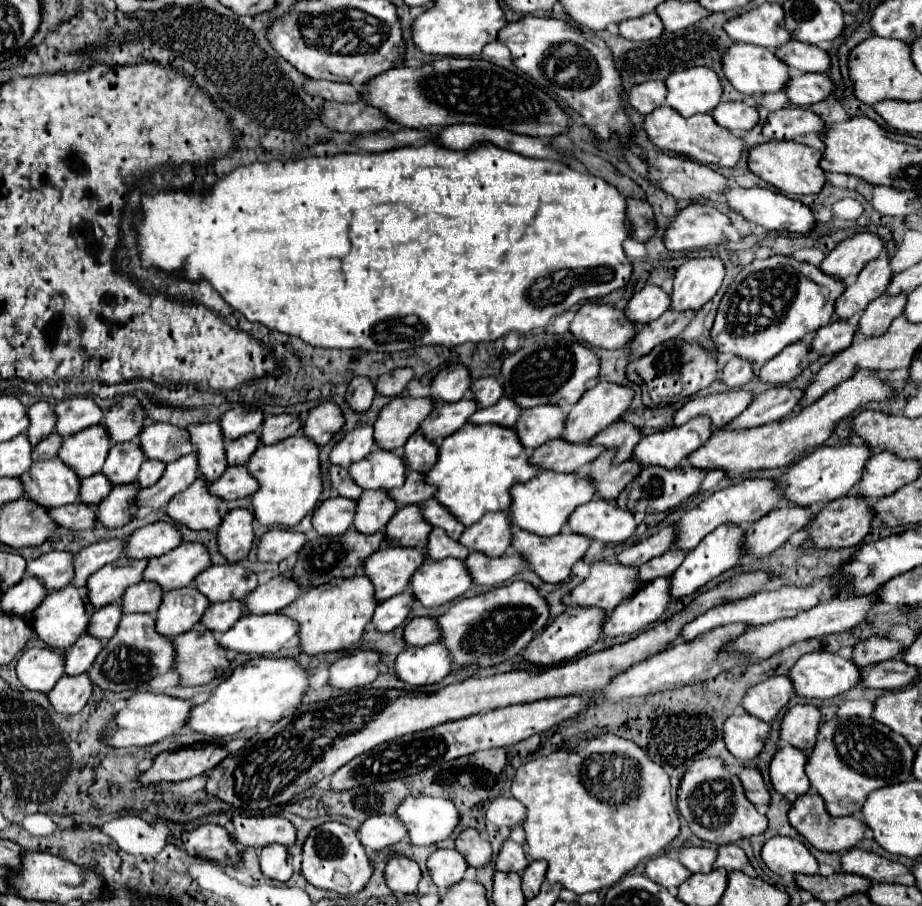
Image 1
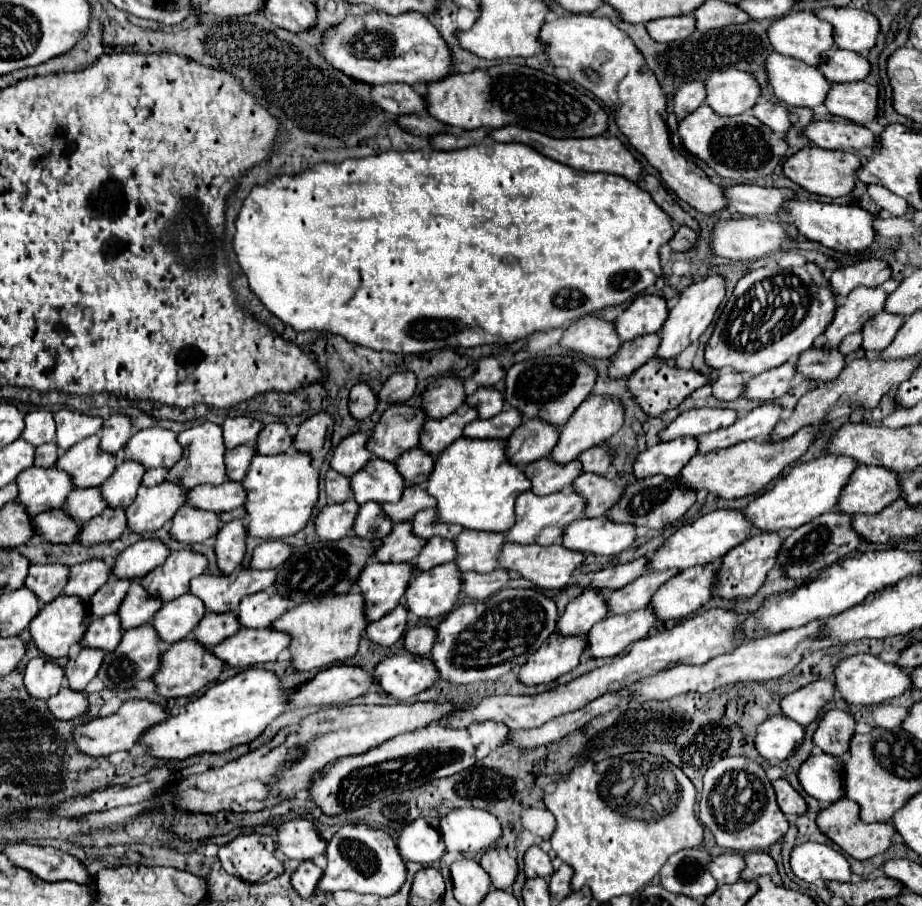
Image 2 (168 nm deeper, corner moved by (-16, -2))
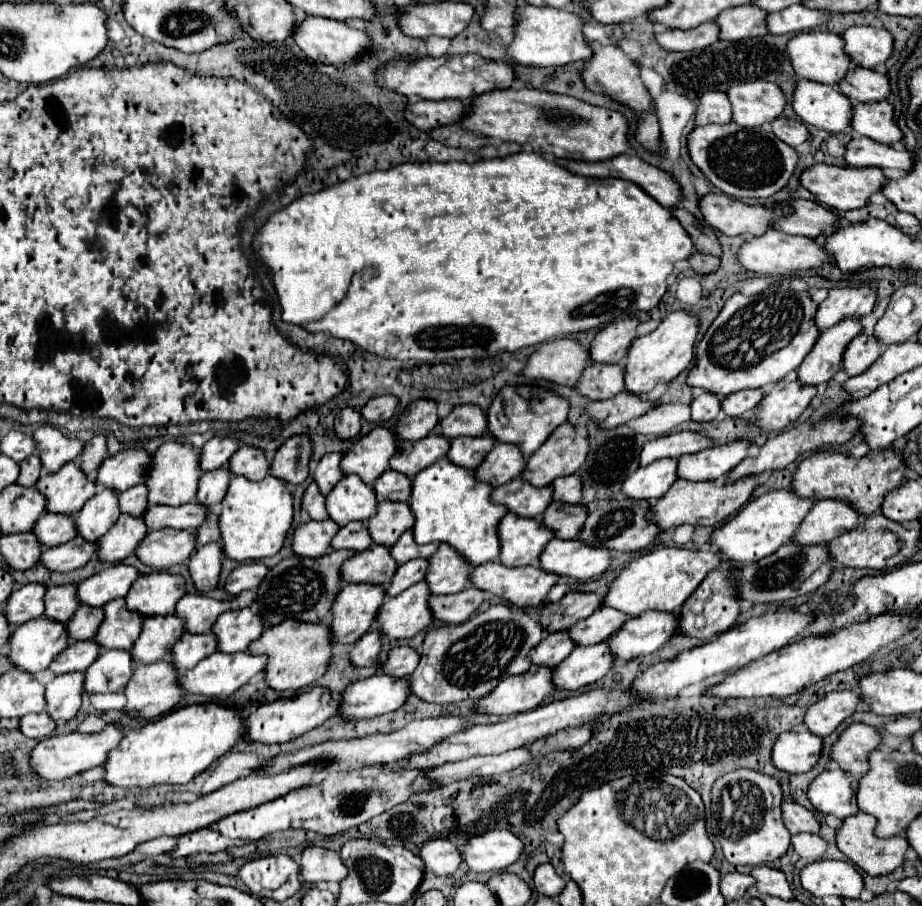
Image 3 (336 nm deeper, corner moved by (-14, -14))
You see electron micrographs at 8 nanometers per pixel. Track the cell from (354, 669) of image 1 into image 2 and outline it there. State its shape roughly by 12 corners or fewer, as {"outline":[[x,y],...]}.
{"outline":[[336,664],[304,682],[294,706],[348,704],[366,694],[374,676]]}

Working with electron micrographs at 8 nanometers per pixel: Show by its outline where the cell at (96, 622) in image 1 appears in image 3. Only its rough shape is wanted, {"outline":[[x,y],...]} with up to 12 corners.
{"outline":[[94,640],[72,642],[48,668],[56,676],[84,672],[98,656]]}

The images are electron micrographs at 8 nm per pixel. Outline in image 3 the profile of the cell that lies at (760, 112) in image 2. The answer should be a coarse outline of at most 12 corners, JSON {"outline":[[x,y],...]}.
{"outline":[[776,118],[772,130],[788,146],[810,138],[804,122]]}

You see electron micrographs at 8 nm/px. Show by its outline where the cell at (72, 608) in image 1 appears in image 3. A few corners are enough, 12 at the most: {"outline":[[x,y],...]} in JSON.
{"outline":[[34,618],[12,630],[12,666],[36,674],[66,648],[66,628]]}

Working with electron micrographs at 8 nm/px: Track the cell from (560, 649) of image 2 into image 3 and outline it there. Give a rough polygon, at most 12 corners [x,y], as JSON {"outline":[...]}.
{"outline":[[550,668],[502,680],[476,702],[490,716],[538,708],[552,690]]}

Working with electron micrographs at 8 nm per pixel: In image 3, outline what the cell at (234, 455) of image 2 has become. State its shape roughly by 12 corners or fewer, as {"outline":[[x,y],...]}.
{"outline":[[226,468],[206,472],[198,484],[196,502],[222,502],[230,474]]}

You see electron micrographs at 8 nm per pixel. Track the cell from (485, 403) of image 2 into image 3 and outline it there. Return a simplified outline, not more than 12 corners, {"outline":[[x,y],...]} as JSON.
{"outline":[[474,404],[456,406],[438,422],[444,438],[482,436],[486,414]]}

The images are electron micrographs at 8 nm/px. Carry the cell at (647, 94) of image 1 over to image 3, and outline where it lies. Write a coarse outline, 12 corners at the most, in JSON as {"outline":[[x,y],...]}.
{"outline":[[706,92],[696,108],[696,126],[730,124],[726,92]]}

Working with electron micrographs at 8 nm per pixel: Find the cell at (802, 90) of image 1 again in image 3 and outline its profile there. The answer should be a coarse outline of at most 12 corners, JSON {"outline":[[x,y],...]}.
{"outline":[[888,100],[854,104],[852,130],[882,144],[904,138]]}

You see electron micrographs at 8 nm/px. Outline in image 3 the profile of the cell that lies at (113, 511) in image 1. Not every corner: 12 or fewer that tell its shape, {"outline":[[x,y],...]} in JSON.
{"outline":[[74,538],[42,550],[38,564],[52,572],[82,568],[94,544]]}

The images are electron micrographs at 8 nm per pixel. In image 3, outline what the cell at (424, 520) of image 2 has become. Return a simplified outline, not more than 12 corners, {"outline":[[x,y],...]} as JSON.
{"outline":[[410,530],[390,548],[390,556],[404,564],[430,558],[438,544],[418,546]]}

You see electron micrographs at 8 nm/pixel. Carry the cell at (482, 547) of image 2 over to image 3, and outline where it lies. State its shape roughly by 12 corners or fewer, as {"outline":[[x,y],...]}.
{"outline":[[438,546],[424,576],[430,594],[456,594],[470,568],[450,546]]}

